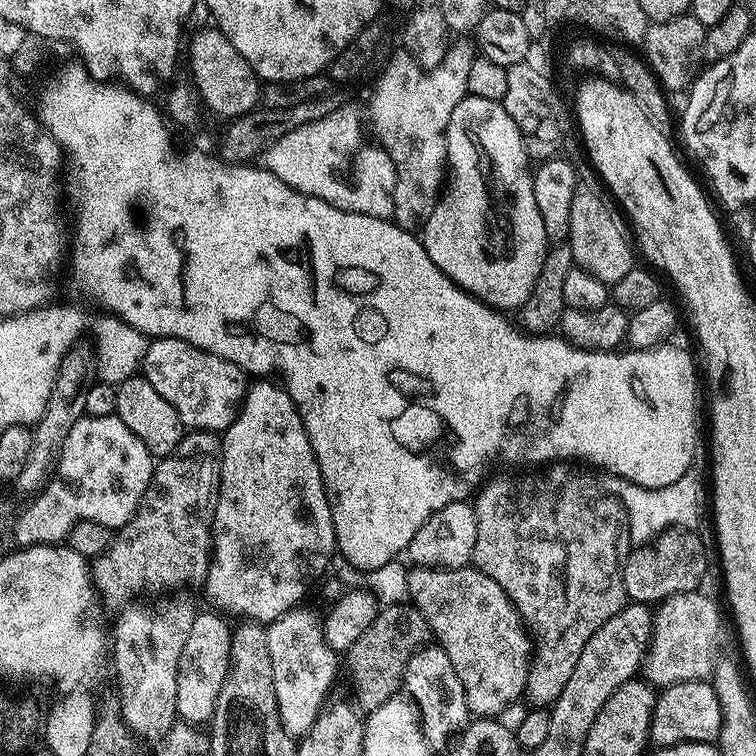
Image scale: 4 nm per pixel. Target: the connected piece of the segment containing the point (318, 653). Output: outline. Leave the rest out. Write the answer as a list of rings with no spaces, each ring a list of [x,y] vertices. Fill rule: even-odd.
[[[304,606],[282,614],[267,625],[266,646],[270,646],[270,674],[276,699],[276,714],[287,736],[305,736],[314,726],[321,708],[329,699],[328,691],[336,680],[337,653],[326,647],[322,639],[322,624]]]

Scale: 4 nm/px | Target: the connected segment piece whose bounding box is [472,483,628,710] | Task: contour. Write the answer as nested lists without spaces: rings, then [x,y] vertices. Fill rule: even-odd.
[[[485,483],[474,496],[476,521],[478,522],[478,538],[474,542],[472,564],[478,571],[486,573],[490,578],[494,578],[494,582],[498,582],[498,586],[502,586],[502,590],[512,600],[512,603],[515,604],[521,617],[523,617],[533,629],[536,627],[537,630],[541,632],[540,640],[538,636],[538,647],[535,649],[532,665],[528,667],[528,681],[524,687],[524,696],[526,697],[526,700],[529,700],[529,702],[532,703],[529,705],[531,705],[533,709],[544,710],[555,704],[556,700],[562,694],[562,690],[566,686],[570,674],[574,674],[574,666],[578,666],[578,658],[582,655],[582,650],[586,646],[586,642],[590,642],[590,638],[594,638],[596,631],[602,626],[606,626],[606,622],[610,622],[610,618],[614,618],[614,614],[621,612],[628,600],[628,595],[624,589],[624,583],[622,582],[622,574],[624,573],[622,567],[622,551],[620,552],[622,541],[620,540],[618,530],[616,530],[614,534],[590,534],[590,536],[588,536],[588,534],[582,534],[582,536],[586,536],[586,540],[588,540],[588,538],[592,540],[590,546],[586,546],[586,544],[584,544],[584,546],[564,544],[564,550],[562,550],[562,548],[558,548],[558,546],[562,546],[562,544],[542,544],[542,550],[536,550],[538,544],[532,546],[532,540],[528,540],[528,536],[516,536],[516,528],[514,528],[514,524],[512,524],[512,522],[514,522],[512,516],[510,516],[510,514],[500,514],[500,504],[496,504],[496,502],[492,504],[492,498],[498,498],[498,500],[500,500],[500,496],[494,496],[491,486],[487,483]]]

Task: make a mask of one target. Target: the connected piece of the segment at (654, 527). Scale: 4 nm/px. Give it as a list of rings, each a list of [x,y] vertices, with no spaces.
[[[689,470],[678,482],[661,488],[643,488],[637,484],[623,483],[615,489],[615,495],[620,497],[624,506],[628,540],[633,545],[647,544],[661,532],[672,529],[692,530],[700,520],[700,495],[704,488],[695,476],[695,471]]]

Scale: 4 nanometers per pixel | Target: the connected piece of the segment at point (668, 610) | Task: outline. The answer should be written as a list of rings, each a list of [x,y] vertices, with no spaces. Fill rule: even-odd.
[[[703,591],[683,592],[682,594],[674,594],[670,598],[661,600],[654,612],[652,622],[652,641],[648,643],[648,654],[644,657],[642,665],[643,675],[646,677],[649,684],[653,686],[667,686],[669,684],[681,684],[682,682],[690,682],[691,680],[708,680],[711,677],[712,671],[716,669],[720,656],[720,608],[708,596],[703,596]]]

